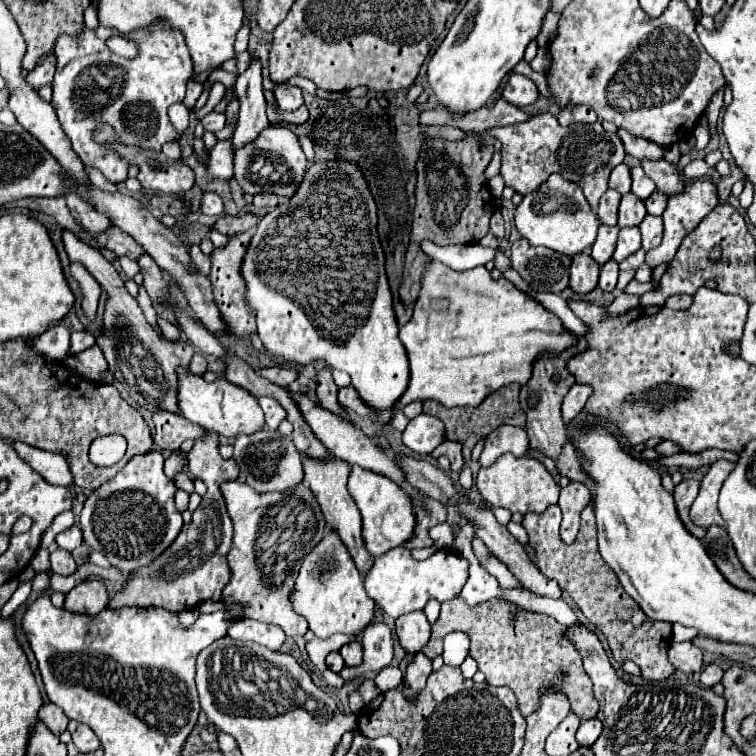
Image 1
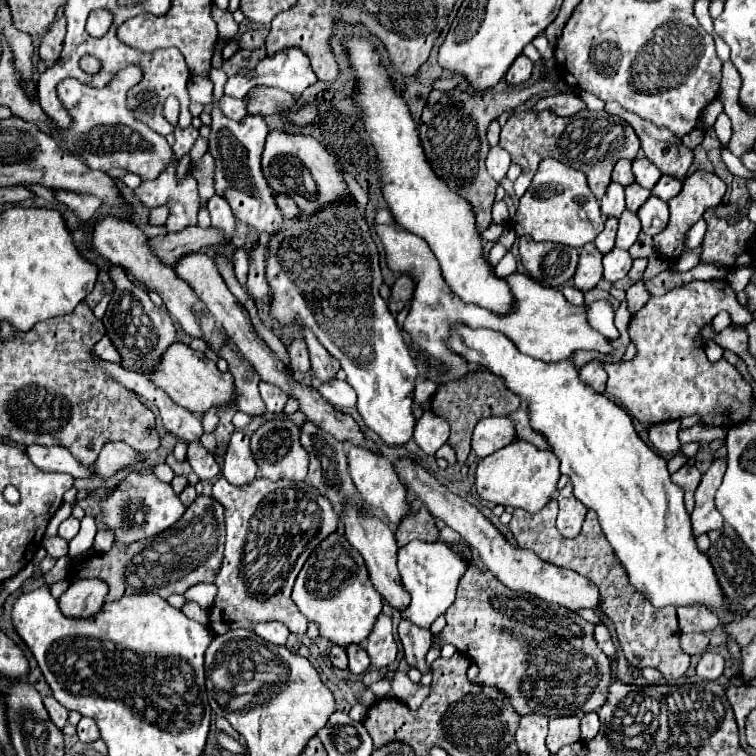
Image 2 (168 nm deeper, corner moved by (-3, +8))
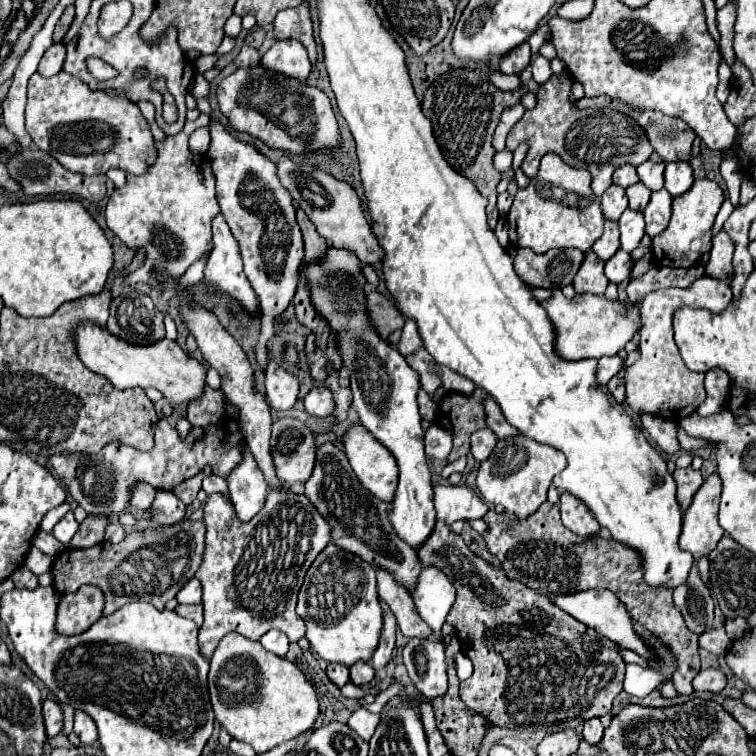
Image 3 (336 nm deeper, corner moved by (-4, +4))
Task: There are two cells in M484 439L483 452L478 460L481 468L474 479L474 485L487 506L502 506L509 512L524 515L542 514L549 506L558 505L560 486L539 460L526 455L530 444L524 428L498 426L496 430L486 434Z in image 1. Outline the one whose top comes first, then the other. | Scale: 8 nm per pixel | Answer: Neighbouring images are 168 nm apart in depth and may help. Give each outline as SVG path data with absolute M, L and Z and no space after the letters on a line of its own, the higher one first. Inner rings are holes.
M512 425L498 426L484 436L483 449L479 456L481 467L489 467L502 455L510 453L524 456L530 448L529 437L524 428Z
M504 454L489 467L478 470L474 485L487 506L502 506L509 512L542 514L552 505L558 505L560 486L549 470L537 459L524 455Z

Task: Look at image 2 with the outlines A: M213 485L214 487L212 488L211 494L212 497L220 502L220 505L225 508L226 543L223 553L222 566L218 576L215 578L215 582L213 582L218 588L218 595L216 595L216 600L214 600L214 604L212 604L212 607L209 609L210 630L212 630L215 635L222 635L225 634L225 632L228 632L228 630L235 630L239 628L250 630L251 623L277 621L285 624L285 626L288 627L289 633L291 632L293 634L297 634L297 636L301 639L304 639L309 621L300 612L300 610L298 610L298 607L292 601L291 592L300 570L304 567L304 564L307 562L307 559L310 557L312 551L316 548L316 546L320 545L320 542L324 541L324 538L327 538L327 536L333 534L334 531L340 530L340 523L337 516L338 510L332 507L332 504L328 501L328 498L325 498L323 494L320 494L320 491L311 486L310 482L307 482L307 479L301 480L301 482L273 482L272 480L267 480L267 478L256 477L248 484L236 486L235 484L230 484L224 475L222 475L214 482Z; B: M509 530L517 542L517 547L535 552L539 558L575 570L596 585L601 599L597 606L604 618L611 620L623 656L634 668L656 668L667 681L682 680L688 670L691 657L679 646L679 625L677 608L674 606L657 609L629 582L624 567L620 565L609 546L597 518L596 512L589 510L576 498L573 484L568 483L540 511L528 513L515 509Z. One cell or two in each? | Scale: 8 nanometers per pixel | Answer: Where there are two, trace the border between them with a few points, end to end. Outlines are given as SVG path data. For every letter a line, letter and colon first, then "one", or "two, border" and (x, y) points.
A: one
B: two, border (556, 498), (556, 527), (565, 537), (574, 537), (580, 531), (588, 509)

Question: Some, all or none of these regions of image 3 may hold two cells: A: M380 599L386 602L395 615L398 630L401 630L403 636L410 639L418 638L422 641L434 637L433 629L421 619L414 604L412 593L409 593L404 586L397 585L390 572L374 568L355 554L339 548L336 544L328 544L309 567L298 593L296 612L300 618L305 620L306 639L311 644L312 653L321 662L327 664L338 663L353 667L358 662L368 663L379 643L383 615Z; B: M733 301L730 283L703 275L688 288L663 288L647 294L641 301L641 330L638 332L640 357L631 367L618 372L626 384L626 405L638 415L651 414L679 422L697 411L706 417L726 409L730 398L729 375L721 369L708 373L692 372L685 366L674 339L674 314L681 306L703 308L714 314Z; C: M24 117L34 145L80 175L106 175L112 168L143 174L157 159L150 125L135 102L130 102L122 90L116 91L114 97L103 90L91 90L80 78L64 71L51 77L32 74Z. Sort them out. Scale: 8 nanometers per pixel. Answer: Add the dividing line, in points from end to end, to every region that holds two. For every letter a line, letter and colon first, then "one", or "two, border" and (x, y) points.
A: two, border (376, 569), (376, 594), (380, 598)
B: two, border (704, 373), (703, 386), (705, 398), (696, 408), (697, 410)
C: one

